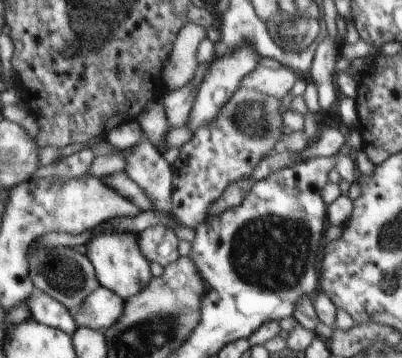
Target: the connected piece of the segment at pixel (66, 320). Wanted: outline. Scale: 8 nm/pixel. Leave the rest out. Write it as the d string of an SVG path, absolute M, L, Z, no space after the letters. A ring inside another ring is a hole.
M34 289L27 299L27 309L31 318L41 325L59 329L72 336L77 331L74 316L60 303L44 291Z

